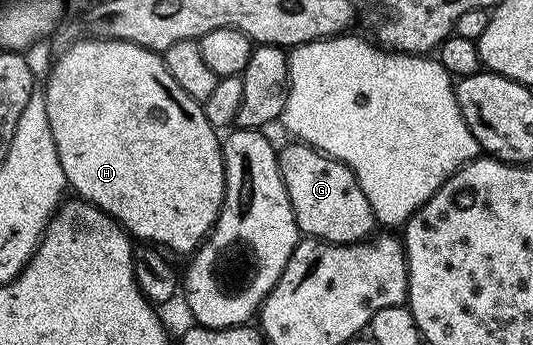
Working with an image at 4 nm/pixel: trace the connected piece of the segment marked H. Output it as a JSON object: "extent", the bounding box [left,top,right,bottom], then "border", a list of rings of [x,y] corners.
{"extent":[43,36,225,255],"border":[[[88,36],[64,47],[66,50],[57,58],[57,63],[49,70],[49,79],[45,82],[43,97],[47,104],[47,120],[51,120],[51,136],[55,136],[55,148],[59,152],[59,164],[63,164],[63,176],[68,189],[73,190],[82,202],[90,202],[97,206],[107,216],[124,228],[134,239],[145,244],[164,248],[170,255],[192,255],[200,248],[205,237],[213,231],[213,225],[221,211],[225,199],[225,159],[223,157],[223,142],[218,131],[213,129],[207,120],[202,103],[196,102],[179,83],[167,72],[164,57],[156,50],[148,50],[134,42],[124,42],[114,38],[90,38]]]}

